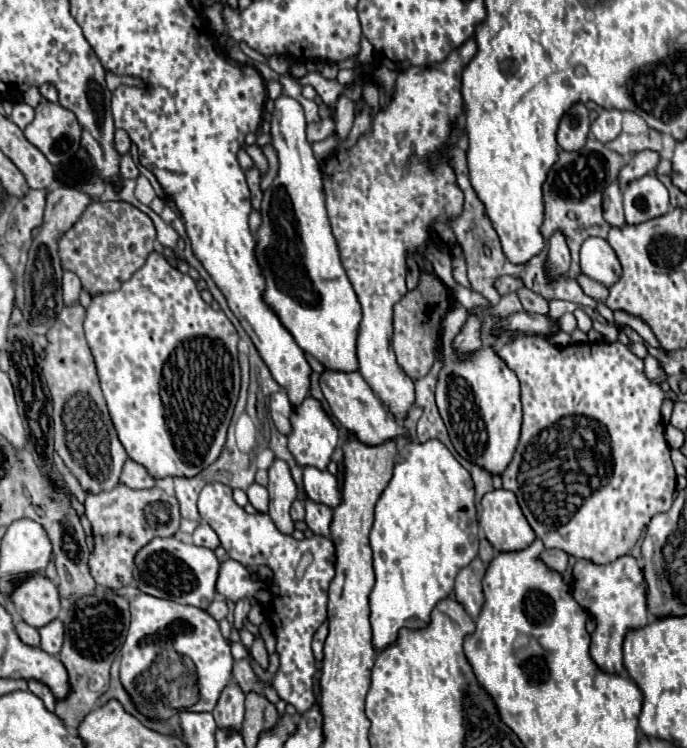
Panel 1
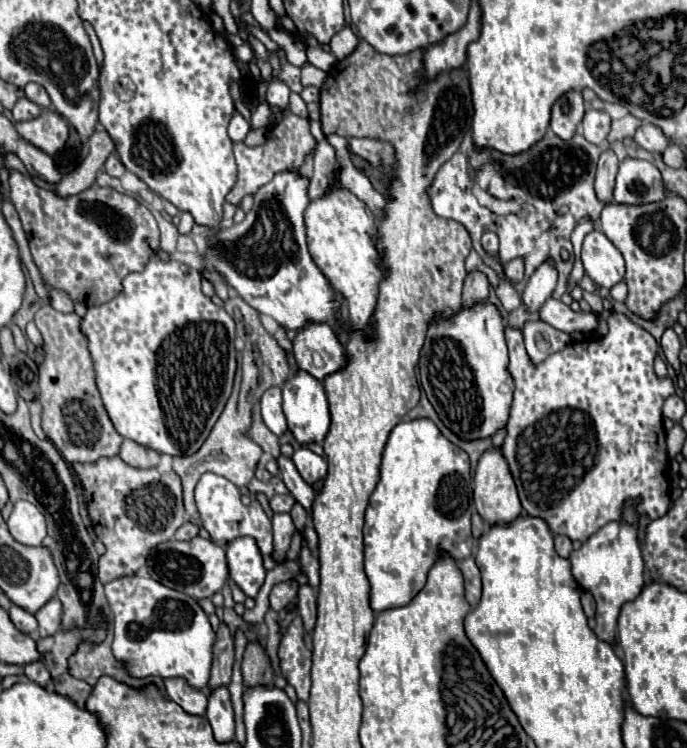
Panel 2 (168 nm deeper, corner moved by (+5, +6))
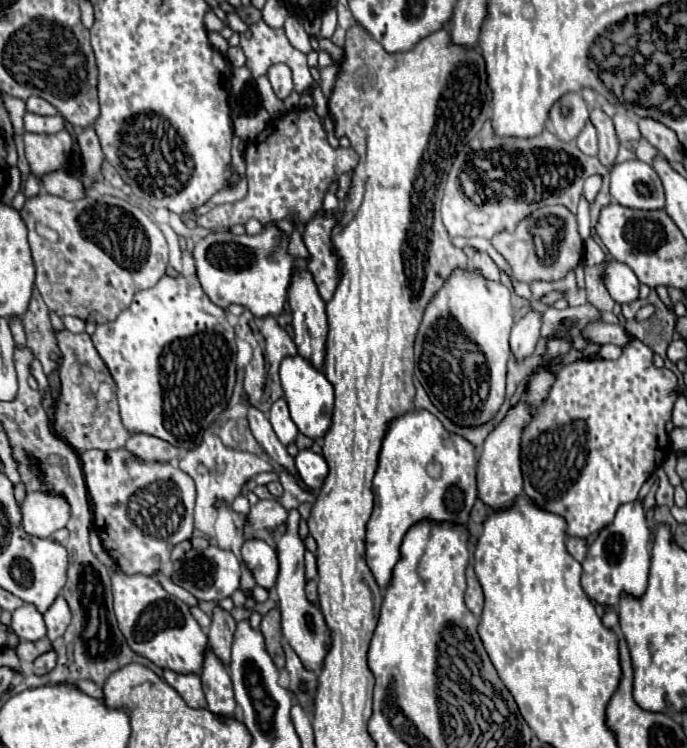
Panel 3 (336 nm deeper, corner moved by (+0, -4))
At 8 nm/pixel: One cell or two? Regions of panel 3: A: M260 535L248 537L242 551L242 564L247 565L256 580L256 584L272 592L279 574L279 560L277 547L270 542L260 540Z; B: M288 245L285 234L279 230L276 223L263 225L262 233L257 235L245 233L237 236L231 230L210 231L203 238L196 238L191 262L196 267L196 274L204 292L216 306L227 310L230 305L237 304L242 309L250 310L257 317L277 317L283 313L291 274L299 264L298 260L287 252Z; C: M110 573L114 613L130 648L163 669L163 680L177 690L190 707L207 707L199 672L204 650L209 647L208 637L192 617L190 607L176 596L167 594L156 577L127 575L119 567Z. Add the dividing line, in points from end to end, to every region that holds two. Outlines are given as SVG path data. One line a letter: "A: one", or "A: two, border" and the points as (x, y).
A: one
B: one
C: two, border (163, 669), (167, 667), (178, 672), (194, 671), (198, 673)

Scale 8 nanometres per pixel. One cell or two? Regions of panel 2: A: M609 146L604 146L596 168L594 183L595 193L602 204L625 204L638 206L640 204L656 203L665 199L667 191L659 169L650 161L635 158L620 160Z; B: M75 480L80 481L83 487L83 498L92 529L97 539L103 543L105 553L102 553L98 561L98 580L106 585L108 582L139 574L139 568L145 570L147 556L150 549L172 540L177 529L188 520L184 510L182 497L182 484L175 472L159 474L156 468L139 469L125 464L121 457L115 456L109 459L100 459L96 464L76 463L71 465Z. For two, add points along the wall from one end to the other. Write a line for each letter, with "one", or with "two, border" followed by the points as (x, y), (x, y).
A: two, border (620, 162), (612, 192), (614, 202)
B: one

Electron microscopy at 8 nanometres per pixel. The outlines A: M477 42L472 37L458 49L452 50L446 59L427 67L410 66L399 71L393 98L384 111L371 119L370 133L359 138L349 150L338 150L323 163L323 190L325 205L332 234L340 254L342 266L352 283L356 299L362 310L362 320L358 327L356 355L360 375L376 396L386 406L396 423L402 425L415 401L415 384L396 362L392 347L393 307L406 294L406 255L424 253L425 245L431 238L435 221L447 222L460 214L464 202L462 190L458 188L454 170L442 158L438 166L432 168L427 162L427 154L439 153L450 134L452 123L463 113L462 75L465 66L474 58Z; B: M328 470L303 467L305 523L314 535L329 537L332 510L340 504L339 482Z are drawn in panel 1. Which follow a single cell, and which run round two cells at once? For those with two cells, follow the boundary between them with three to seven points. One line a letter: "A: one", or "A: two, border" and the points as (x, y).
A: one
B: two, border (305, 495), (313, 501), (325, 503), (333, 508)

